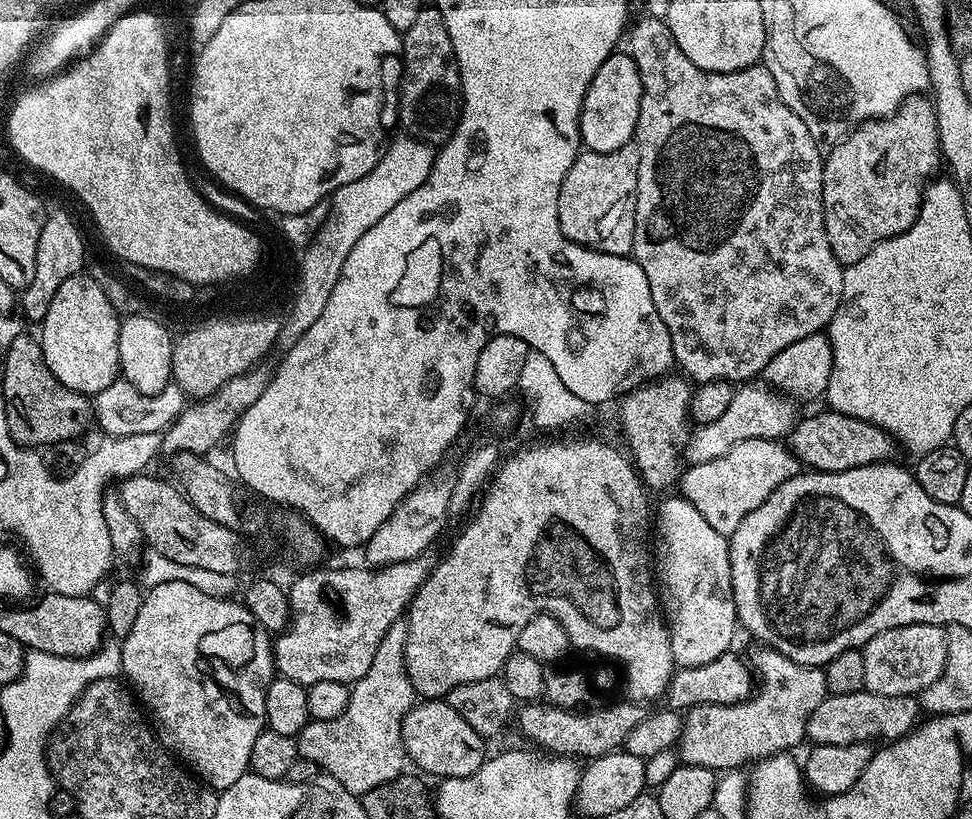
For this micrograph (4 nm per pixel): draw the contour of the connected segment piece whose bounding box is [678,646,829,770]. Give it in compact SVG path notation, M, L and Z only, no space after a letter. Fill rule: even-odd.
M756 646L750 655L750 667L758 677L754 691L743 704L699 704L687 709L682 716L678 741L678 756L685 764L713 770L736 770L749 762L765 760L767 756L791 753L800 743L805 743L810 714L829 695L824 668L811 664L799 664L778 650Z

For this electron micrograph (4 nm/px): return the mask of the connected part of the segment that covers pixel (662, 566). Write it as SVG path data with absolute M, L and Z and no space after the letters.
M675 494L654 508L654 580L658 585L658 600L663 615L670 625L668 637L672 647L672 657L681 668L702 666L714 662L714 658L733 647L732 639L738 633L736 607L732 597L730 578L730 550L728 537L718 534L689 500Z

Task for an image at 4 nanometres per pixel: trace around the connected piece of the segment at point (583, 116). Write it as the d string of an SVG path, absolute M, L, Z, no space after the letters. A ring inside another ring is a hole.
M627 51L612 53L590 78L586 98L580 111L580 143L590 152L609 152L633 143L642 106L642 74Z

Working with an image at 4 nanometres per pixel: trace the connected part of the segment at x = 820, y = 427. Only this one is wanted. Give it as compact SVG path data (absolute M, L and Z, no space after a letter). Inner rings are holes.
M823 410L797 421L796 427L786 437L796 459L805 469L818 472L841 472L858 466L870 466L893 459L894 441L889 432L884 432L865 420L847 416L841 412Z

